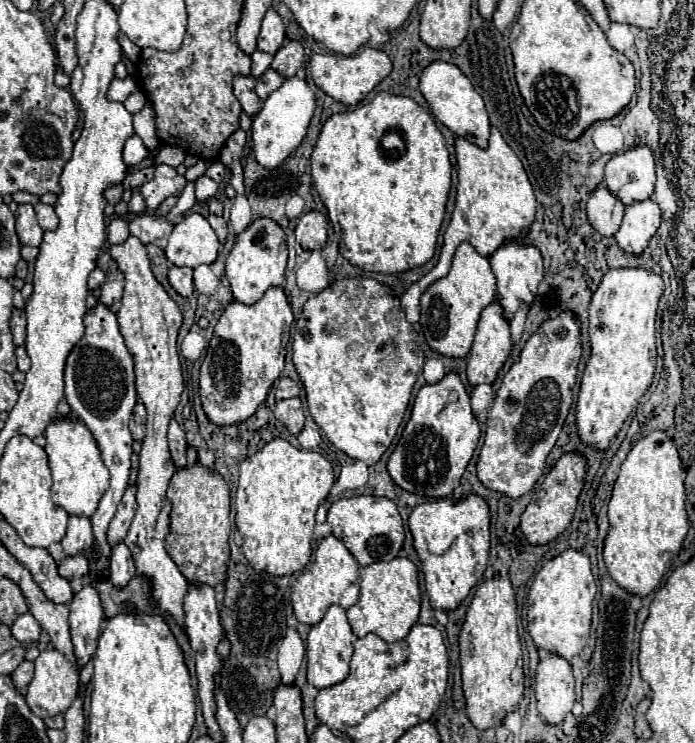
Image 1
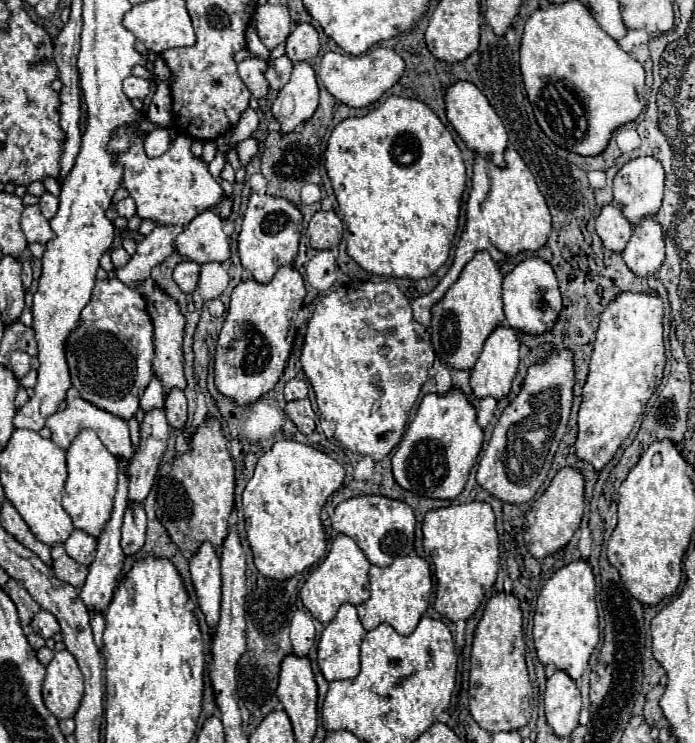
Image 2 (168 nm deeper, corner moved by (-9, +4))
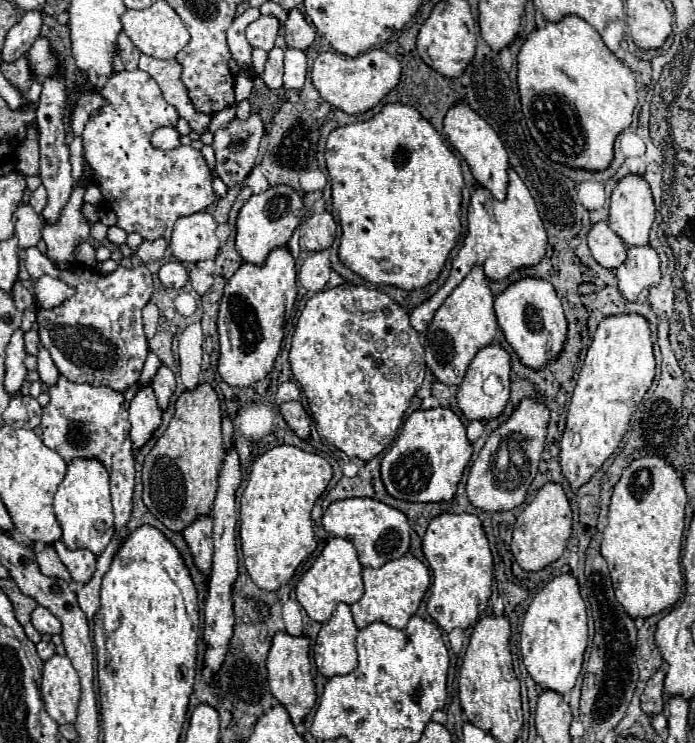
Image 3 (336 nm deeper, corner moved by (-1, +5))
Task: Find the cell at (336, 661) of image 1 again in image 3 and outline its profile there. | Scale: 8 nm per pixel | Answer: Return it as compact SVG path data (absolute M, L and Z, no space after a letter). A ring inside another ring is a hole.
M339 604L331 618L321 626L317 644L315 644L315 664L317 670L325 676L349 674L357 666L355 652L357 626L353 622L351 610L347 604Z

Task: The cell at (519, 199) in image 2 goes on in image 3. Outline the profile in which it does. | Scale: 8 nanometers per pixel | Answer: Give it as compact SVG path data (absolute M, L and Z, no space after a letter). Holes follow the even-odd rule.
M511 166L507 172L509 172L509 186L507 186L505 200L493 198L487 188L483 188L481 184L475 184L475 190L471 192L469 212L467 212L467 236L463 240L461 250L451 262L451 272L449 272L447 282L427 302L415 306L409 314L411 326L419 330L419 334L425 332L435 310L443 304L443 300L451 294L451 290L455 290L455 286L467 276L471 266L481 264L487 278L503 280L513 270L521 266L531 266L539 262L539 258L543 258L545 248L547 248L547 232L539 218L535 200L531 192L527 190L525 182L519 178L519 174Z

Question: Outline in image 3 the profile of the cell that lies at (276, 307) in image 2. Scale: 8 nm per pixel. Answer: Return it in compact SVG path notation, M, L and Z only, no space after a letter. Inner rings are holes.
M271 250L263 266L241 264L227 280L217 316L219 332L219 364L217 372L229 386L245 388L263 380L275 364L283 340L283 320L286 308L293 308L298 293L295 260L289 250Z

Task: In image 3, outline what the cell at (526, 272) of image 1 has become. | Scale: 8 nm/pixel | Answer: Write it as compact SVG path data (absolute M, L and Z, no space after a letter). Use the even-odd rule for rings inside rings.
M525 276L509 284L499 296L495 296L495 314L499 328L523 364L541 368L563 348L567 338L567 320L563 316L561 302L547 280Z

